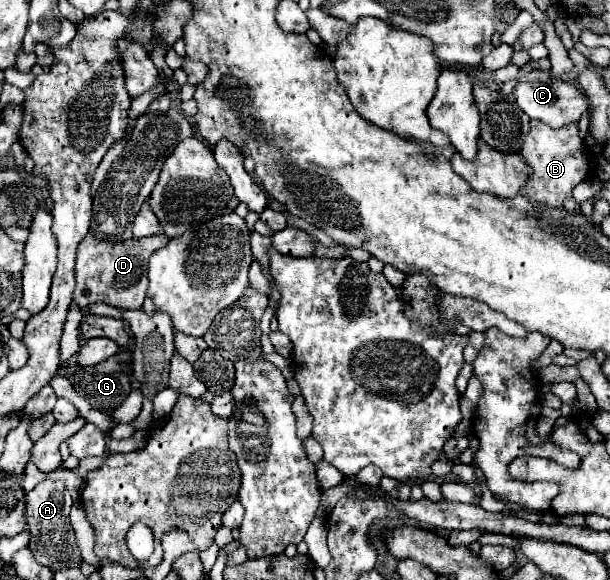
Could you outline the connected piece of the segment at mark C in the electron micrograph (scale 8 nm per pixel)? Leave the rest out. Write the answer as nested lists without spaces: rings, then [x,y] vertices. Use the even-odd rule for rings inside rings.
[[[533,68],[533,70],[529,70],[529,74],[521,76],[513,88],[513,96],[515,96],[515,102],[519,104],[519,108],[531,120],[541,120],[541,122],[549,124],[551,128],[561,128],[571,122],[577,122],[579,116],[585,110],[589,110],[587,98],[579,88],[555,78],[549,70],[541,70],[541,68]]]

